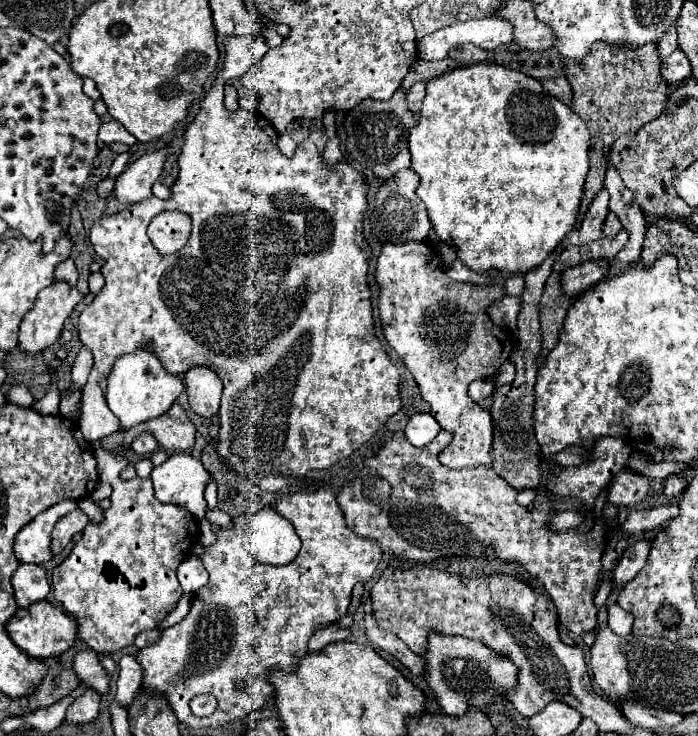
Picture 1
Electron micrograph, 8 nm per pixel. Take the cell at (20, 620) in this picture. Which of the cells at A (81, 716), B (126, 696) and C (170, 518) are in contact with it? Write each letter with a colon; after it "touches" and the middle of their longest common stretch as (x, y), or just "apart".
A: apart
B: apart
C: touches (72, 617)

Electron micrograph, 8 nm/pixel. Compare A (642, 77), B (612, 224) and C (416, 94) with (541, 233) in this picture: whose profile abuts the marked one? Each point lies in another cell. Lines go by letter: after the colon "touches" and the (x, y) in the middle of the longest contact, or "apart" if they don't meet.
A: touches (588, 163)
B: apart
C: touches (423, 99)

